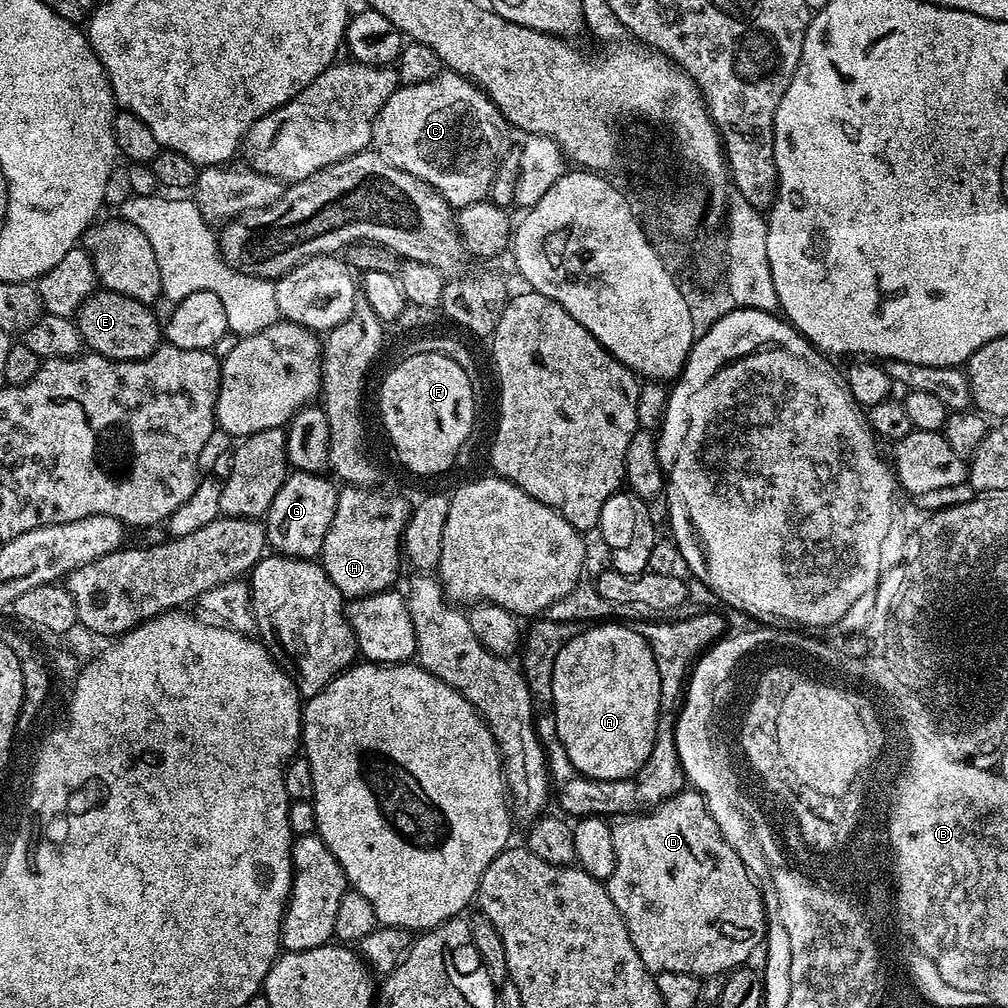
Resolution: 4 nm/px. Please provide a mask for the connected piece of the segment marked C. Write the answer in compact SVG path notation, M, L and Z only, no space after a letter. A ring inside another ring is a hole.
M442 70L430 78L430 82L397 87L396 92L386 98L386 106L382 106L374 122L371 147L383 160L390 162L390 166L425 180L453 209L459 210L485 199L491 193L496 169L500 167L505 151L504 132L500 124L502 117L499 110L480 88L465 76Z

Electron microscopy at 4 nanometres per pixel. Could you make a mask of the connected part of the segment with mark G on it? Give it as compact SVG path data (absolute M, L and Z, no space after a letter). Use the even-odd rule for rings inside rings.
M297 471L286 476L266 513L266 540L279 555L310 560L323 553L338 495L337 485L332 485L328 478L324 474Z

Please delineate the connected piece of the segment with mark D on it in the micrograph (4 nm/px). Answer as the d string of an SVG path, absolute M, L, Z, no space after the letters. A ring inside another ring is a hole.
M683 790L676 795L665 800L652 809L647 814L637 814L631 818L624 818L613 827L614 834L614 870L612 877L607 880L606 887L614 906L622 914L626 922L626 930L642 958L642 962L647 966L648 971L655 974L657 972L685 972L691 976L701 978L717 976L720 973L729 973L733 968L747 965L750 954L754 946L762 943L766 936L766 912L764 916L764 900L760 897L760 892L756 889L756 884L752 881L749 865L745 857L739 851L731 848L729 838L720 833L720 827L716 824L711 811L704 799L703 792L695 790Z

